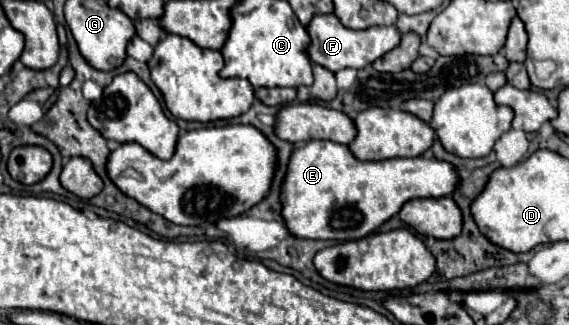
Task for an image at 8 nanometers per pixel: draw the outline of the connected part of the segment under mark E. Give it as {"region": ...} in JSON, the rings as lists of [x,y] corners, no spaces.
{"region":[[[310,140],[290,154],[288,170],[280,186],[282,218],[288,224],[288,232],[296,238],[308,240],[358,240],[374,232],[388,218],[398,214],[404,202],[412,198],[442,198],[456,188],[456,172],[452,164],[436,160],[432,156],[416,158],[392,158],[380,162],[360,162],[352,156],[348,146],[330,140]]]}

